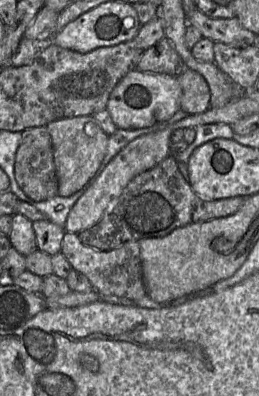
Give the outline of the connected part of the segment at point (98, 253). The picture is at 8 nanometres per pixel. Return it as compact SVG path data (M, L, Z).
M66 232L60 253L66 257L73 269L89 279L99 295L113 295L130 300L140 300L146 296L138 241L129 241L111 251L95 250L82 244L78 234Z

